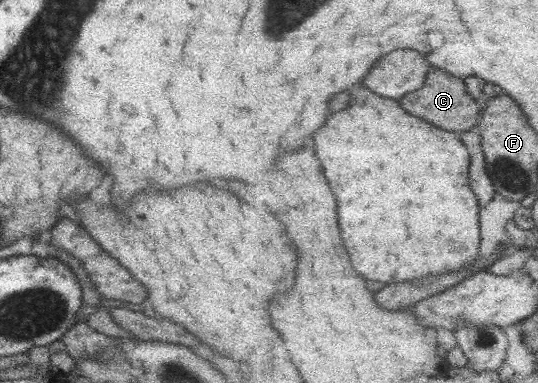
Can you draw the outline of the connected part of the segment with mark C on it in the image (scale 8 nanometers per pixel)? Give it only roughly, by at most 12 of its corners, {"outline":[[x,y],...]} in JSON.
{"outline":[[435,66],[402,108],[447,131],[478,127],[484,104]]}

